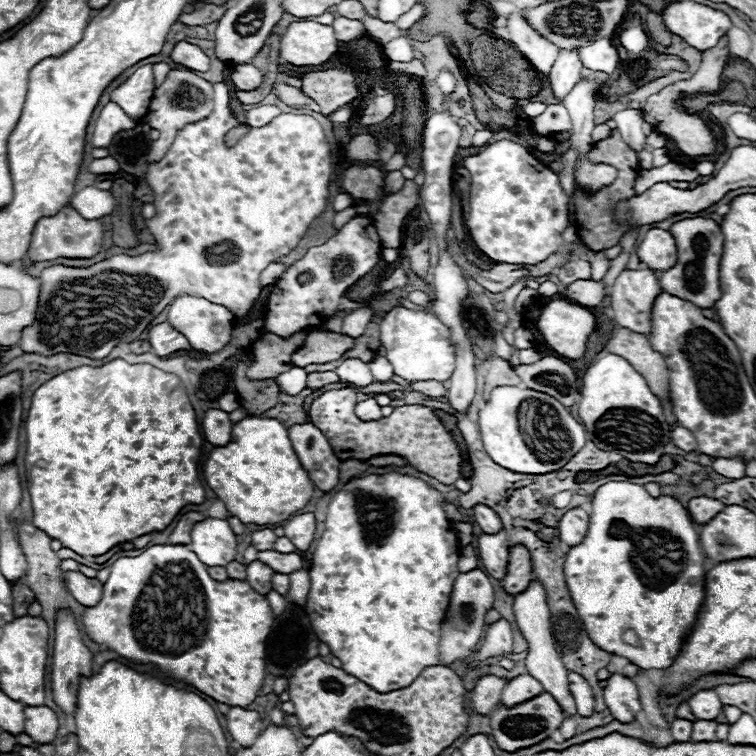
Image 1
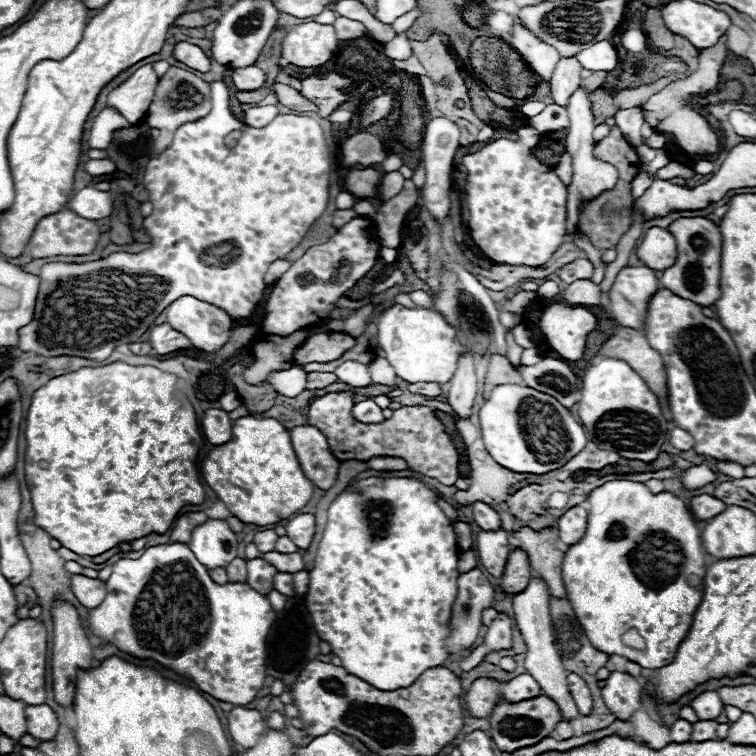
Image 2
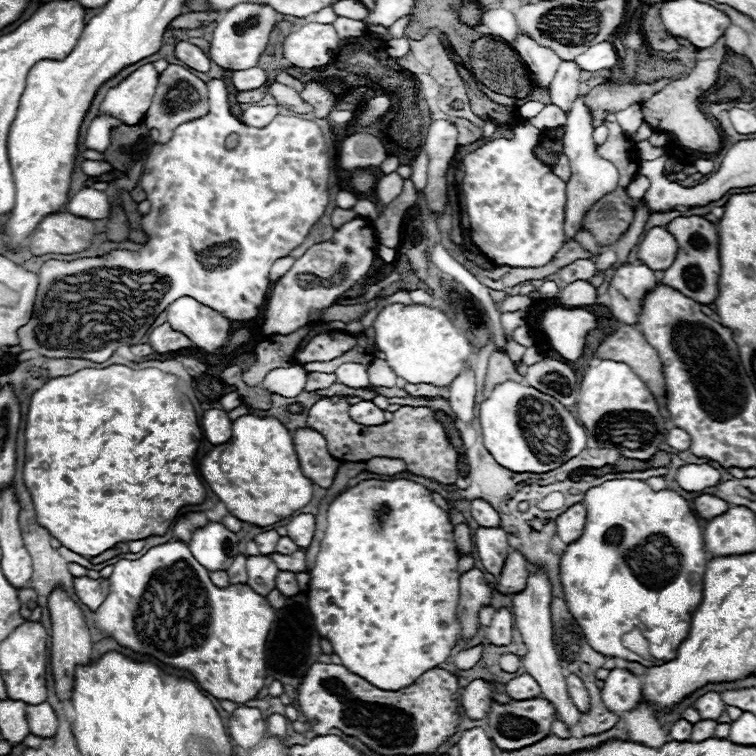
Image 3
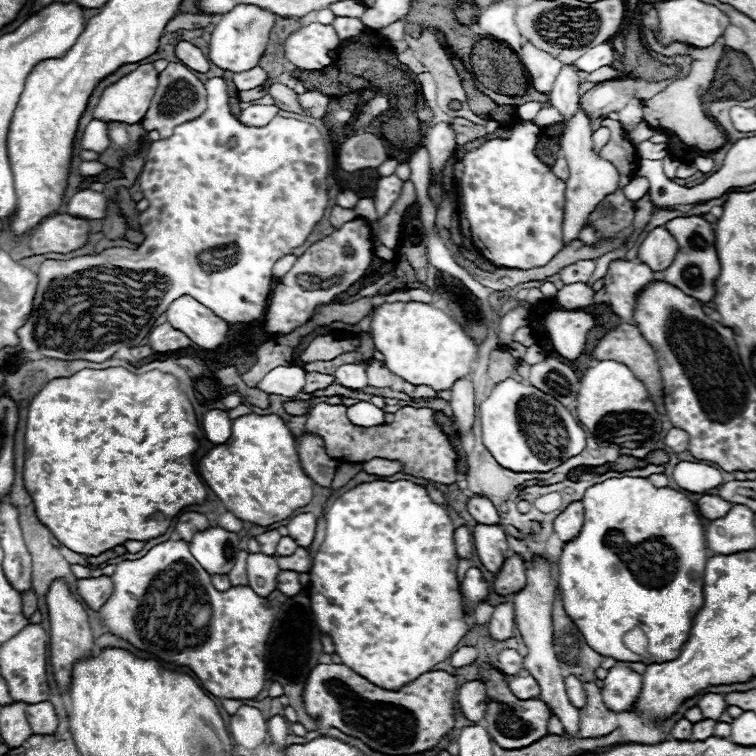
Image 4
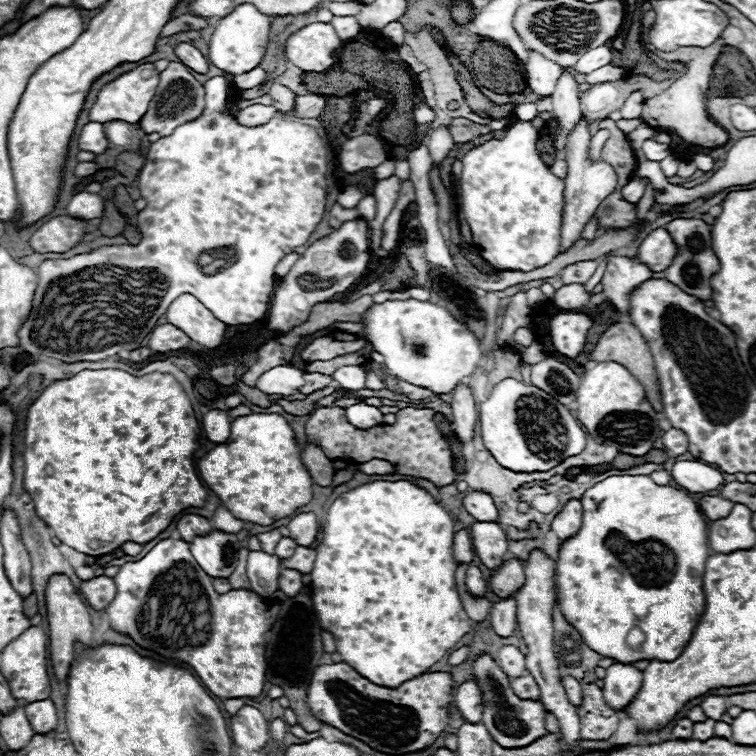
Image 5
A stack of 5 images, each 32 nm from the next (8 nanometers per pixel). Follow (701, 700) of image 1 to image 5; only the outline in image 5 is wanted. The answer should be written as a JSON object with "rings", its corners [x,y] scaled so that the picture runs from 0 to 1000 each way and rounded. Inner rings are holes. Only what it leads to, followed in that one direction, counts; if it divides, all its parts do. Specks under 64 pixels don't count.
{"rings":[[[934,921],[929,929],[926,929],[926,937],[931,939],[934,950],[942,950],[942,952],[952,952],[952,947],[963,939],[963,931],[960,931],[960,923],[958,921]]]}

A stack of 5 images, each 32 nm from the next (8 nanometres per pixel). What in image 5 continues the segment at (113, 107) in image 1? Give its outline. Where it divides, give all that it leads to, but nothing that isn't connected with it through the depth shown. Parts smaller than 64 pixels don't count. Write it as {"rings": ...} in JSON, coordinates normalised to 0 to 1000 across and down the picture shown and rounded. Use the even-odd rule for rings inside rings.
{"rings":[[[116,161],[106,177],[106,185],[103,185],[106,198],[124,201],[124,204],[135,204],[138,196],[143,196],[143,190],[146,188],[140,183],[135,161]]]}

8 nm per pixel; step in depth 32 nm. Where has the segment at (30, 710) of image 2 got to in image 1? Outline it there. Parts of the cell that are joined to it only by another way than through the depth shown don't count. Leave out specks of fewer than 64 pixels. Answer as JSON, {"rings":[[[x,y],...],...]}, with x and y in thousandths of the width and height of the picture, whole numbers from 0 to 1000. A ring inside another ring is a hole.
{"rings":[[[34,934],[32,968],[50,984],[66,984],[77,971],[77,947],[63,934]]]}

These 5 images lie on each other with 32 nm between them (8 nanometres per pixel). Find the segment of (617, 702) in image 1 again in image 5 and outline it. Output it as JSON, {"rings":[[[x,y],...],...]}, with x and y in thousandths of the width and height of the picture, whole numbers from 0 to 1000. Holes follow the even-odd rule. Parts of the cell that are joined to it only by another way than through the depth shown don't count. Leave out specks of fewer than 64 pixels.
{"rings":[[[815,876],[802,884],[796,921],[810,939],[825,939],[849,907],[849,889],[833,878]]]}

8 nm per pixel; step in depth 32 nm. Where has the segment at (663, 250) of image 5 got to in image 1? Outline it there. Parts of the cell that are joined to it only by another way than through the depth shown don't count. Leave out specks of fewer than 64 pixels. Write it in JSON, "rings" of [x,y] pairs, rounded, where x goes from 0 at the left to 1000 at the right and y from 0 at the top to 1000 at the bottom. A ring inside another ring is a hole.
{"rings":[[[884,304],[854,307],[844,325],[844,341],[862,357],[886,357],[894,349],[894,317]]]}

